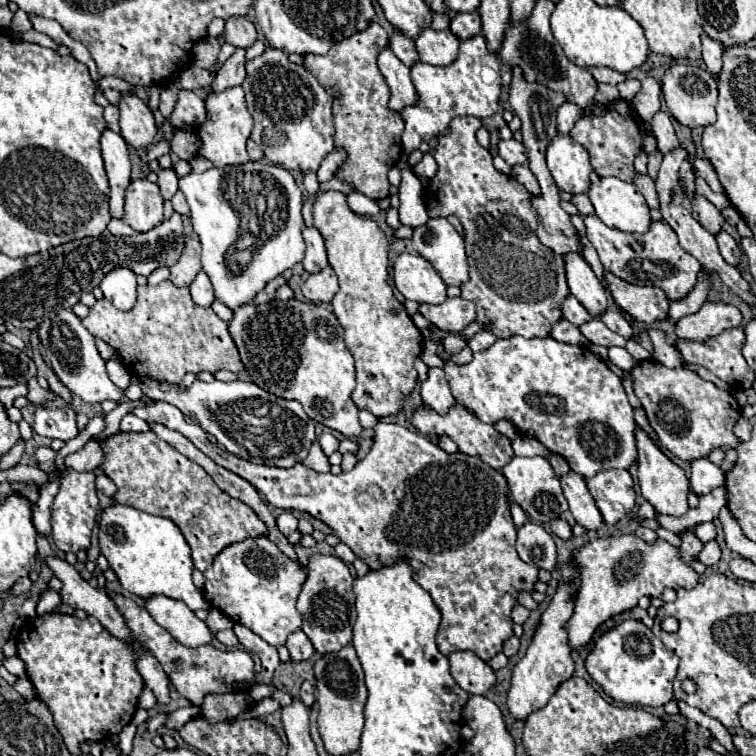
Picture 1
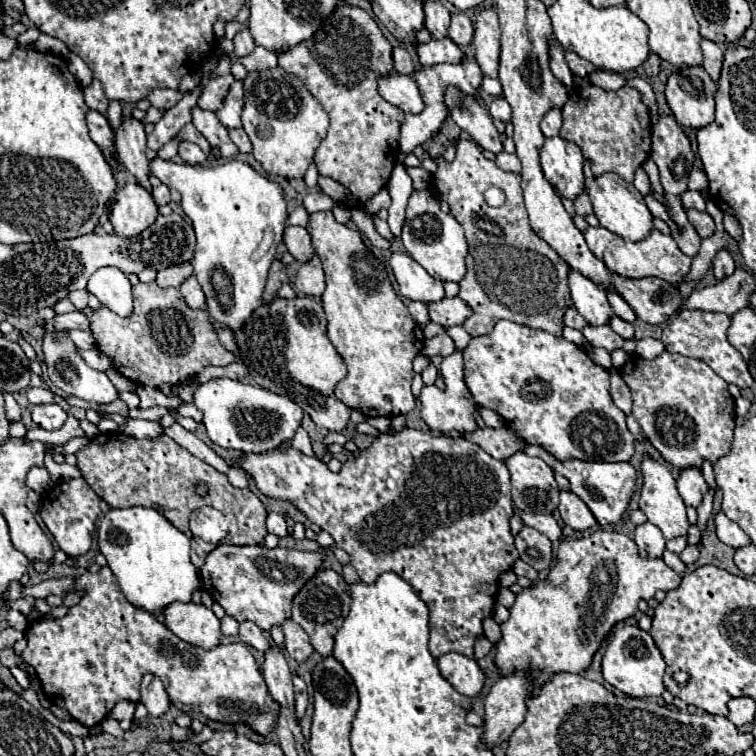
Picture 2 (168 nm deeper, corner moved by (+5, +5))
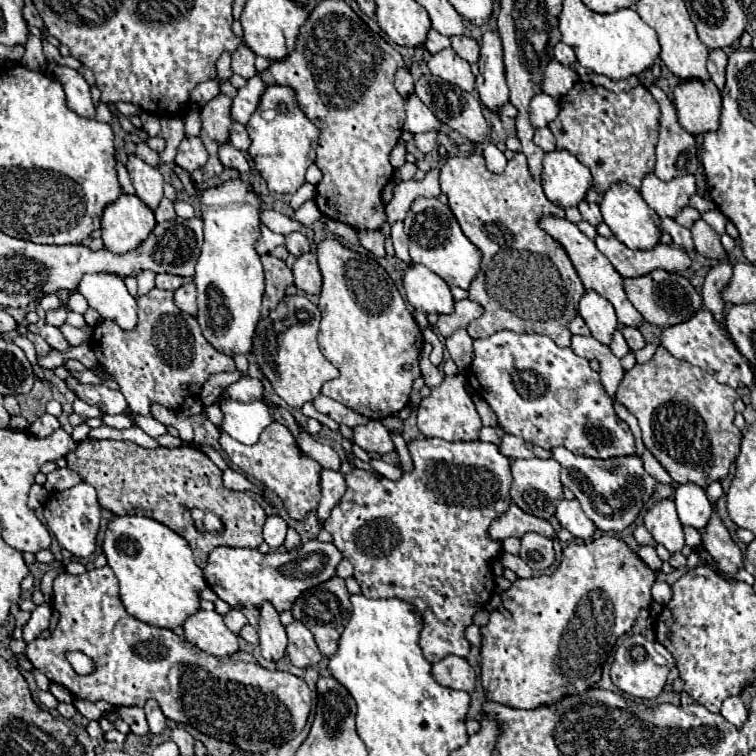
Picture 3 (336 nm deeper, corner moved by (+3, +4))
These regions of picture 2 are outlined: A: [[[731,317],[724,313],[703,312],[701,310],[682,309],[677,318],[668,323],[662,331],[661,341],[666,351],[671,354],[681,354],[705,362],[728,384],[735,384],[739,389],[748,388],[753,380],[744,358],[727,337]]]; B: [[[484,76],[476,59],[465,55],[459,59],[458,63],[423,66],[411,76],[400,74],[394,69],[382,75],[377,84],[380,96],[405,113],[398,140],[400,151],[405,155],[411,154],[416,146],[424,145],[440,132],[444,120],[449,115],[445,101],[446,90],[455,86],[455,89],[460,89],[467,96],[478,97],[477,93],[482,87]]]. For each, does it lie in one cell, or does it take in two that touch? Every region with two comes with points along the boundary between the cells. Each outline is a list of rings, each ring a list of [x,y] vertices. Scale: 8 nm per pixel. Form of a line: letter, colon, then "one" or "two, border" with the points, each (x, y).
A: one
B: two, border (410, 77), (419, 90), (423, 107), (417, 113), (405, 113)

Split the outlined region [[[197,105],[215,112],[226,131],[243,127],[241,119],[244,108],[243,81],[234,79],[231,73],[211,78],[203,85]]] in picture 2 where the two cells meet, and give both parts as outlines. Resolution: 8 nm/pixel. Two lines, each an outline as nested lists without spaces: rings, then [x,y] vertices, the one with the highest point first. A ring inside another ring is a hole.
[[[231,73],[211,78],[206,85],[203,85],[197,105],[216,113],[216,110],[221,106],[222,100],[226,97],[226,94],[228,94],[230,85],[232,85],[233,82],[234,75]]]
[[[234,79],[221,106],[216,110],[216,117],[220,124],[231,131],[243,127],[241,115],[244,108],[243,81]]]

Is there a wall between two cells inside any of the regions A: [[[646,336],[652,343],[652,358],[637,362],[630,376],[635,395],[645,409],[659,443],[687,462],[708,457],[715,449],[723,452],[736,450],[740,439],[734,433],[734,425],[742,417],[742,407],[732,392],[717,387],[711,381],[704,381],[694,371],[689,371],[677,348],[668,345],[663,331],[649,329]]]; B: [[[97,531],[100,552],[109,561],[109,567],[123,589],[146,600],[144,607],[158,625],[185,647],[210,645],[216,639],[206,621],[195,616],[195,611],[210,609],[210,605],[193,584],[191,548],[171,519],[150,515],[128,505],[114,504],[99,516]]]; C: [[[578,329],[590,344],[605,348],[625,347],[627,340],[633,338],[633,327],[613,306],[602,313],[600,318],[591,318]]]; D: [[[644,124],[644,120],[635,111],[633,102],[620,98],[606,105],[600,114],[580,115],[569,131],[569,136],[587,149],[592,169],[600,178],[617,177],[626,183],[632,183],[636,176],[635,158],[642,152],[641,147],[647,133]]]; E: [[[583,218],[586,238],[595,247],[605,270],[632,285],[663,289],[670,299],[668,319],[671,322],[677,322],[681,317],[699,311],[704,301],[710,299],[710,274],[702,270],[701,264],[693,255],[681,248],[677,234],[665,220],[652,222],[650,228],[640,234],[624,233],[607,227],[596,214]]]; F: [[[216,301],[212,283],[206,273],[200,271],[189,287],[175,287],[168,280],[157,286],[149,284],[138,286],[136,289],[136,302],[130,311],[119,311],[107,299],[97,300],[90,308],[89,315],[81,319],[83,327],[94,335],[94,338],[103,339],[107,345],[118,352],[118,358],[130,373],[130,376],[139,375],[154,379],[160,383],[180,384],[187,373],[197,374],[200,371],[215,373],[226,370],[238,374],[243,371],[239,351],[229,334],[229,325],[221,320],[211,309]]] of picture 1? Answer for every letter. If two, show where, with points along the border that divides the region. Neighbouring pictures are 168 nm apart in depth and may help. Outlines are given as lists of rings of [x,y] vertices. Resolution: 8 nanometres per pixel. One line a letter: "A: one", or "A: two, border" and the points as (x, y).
A: two, border (651, 358), (669, 367), (683, 365)
B: two, border (145, 599), (152, 595), (169, 596), (182, 600), (194, 611)
C: two, border (600, 317), (612, 330), (626, 340)
D: one
E: two, border (702, 270), (697, 274), (696, 281), (688, 292), (681, 298), (670, 302)
F: two, border (189, 287), (190, 296), (197, 304), (210, 307)

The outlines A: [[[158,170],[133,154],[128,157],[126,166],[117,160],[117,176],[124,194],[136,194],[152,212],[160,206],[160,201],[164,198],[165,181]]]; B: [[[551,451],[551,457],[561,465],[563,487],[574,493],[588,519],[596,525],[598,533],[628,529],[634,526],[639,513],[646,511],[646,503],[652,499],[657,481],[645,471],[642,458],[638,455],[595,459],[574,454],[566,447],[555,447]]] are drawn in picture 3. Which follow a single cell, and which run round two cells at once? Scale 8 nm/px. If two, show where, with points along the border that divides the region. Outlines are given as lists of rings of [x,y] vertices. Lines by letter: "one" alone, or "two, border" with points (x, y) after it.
A: two, border (125, 166), (130, 180), (135, 193)
B: one

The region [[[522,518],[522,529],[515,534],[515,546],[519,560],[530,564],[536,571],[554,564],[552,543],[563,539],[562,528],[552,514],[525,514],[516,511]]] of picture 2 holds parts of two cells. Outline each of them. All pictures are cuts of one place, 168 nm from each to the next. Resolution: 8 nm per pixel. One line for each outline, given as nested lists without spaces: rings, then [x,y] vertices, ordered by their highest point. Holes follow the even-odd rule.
[[[522,511],[516,512],[522,518],[523,525],[534,527],[535,530],[545,534],[553,543],[556,540],[563,539],[562,528],[560,528],[552,514],[525,514]]]
[[[522,525],[515,534],[515,546],[519,560],[530,564],[536,571],[547,569],[554,564],[552,541],[534,527]]]

